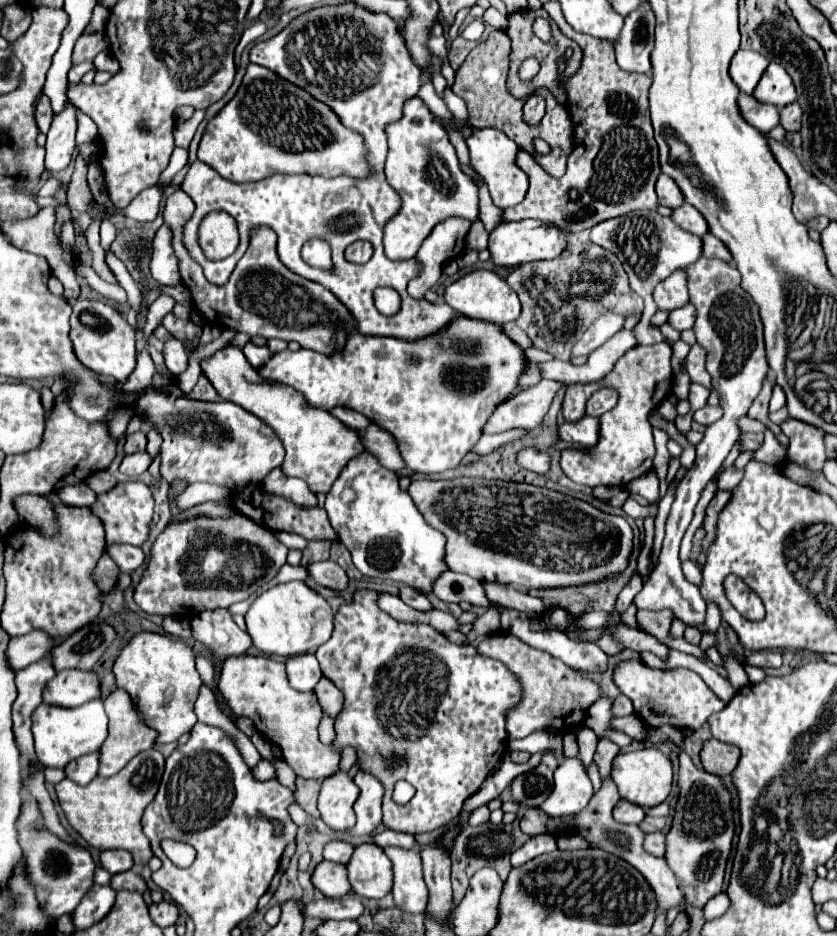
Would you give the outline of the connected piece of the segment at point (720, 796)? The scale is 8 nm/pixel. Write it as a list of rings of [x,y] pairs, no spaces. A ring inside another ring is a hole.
[[[658,727],[674,745],[680,749],[680,773],[678,773],[678,801],[674,807],[672,827],[666,833],[666,863],[674,871],[678,879],[678,887],[692,907],[702,907],[710,897],[722,891],[724,883],[724,869],[730,855],[732,835],[734,835],[734,819],[730,809],[730,793],[722,787],[720,779],[698,771],[690,761],[688,753],[682,749],[684,737],[680,729],[674,727]],[[706,857],[708,857],[708,879],[706,879]]]

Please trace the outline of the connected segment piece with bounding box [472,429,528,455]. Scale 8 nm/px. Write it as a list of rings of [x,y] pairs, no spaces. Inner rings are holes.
[[[512,429],[512,431],[504,431],[504,433],[496,433],[496,435],[482,435],[480,441],[474,445],[472,451],[486,455],[486,453],[492,453],[492,451],[500,449],[506,443],[512,443],[512,441],[522,439],[526,433],[528,431],[524,431],[524,429]]]

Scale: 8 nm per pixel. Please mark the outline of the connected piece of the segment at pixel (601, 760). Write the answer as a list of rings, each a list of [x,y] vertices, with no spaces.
[[[600,739],[598,741],[596,753],[594,753],[594,763],[598,765],[598,771],[600,771],[600,779],[602,781],[604,781],[604,777],[608,777],[610,767],[612,767],[612,759],[618,755],[618,751],[620,749],[610,739]]]

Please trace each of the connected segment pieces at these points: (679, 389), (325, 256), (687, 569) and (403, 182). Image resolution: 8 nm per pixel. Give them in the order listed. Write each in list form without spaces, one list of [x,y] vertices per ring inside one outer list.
[[[685,362],[682,363],[682,372],[679,376],[674,378],[674,385],[672,387],[672,391],[676,393],[678,400],[685,400],[688,398],[689,387],[690,387],[691,379],[689,375],[686,373]]]
[[[312,239],[302,247],[302,257],[312,267],[320,267],[324,271],[332,271],[334,263],[330,261],[330,247],[326,247],[326,241]]]
[[[690,560],[682,561],[681,568],[685,577],[696,586],[700,586],[702,581],[702,572]]]
[[[412,97],[404,103],[404,115],[400,121],[386,127],[388,135],[388,159],[386,179],[398,191],[402,205],[384,227],[384,252],[392,261],[410,259],[418,253],[422,241],[430,235],[434,225],[448,217],[462,217],[468,221],[478,219],[478,187],[460,169],[454,145],[448,141],[448,133],[432,119],[428,107]]]

